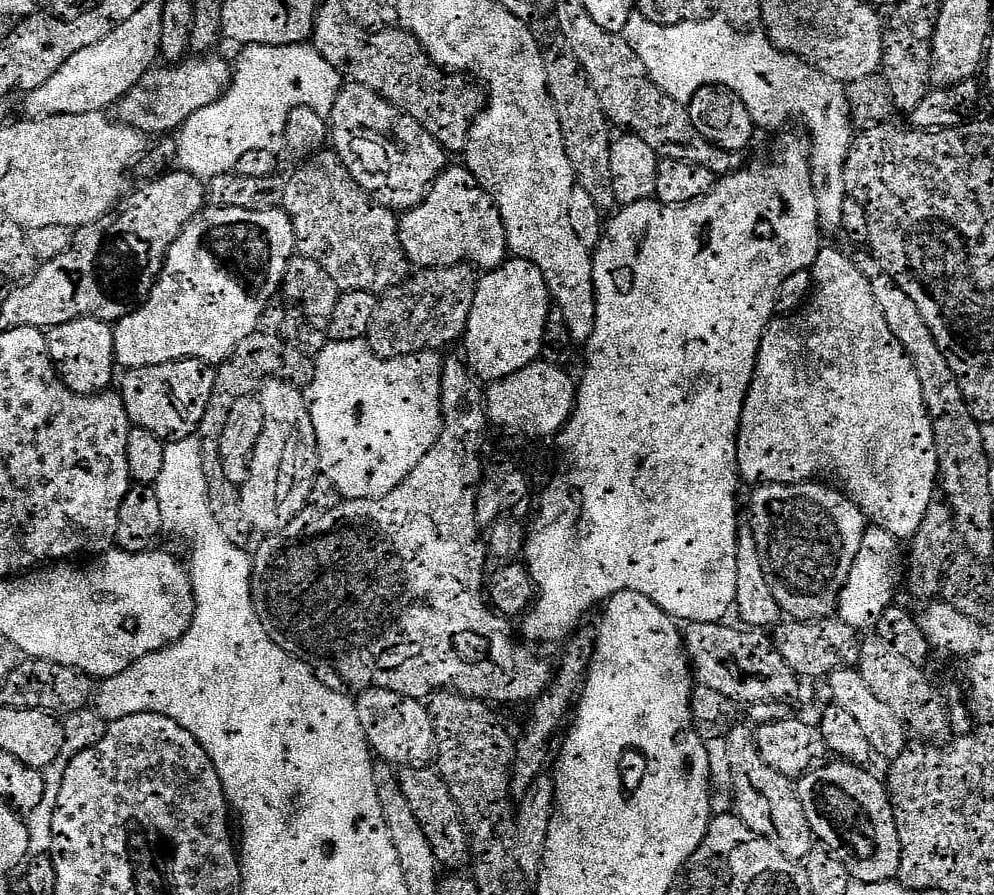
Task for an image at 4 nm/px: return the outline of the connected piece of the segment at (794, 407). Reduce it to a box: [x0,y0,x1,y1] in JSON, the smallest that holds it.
[736,247,940,542]

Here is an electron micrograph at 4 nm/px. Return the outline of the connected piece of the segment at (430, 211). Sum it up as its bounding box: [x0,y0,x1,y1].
[399,166,509,270]

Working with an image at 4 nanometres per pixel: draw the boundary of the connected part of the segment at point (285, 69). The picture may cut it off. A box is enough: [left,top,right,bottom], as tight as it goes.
[174,43,342,178]

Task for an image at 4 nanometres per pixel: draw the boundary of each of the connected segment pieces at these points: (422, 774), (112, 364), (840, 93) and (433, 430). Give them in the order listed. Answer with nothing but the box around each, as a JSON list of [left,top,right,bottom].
[[400,766,470,868],[47,318,118,396],[622,14,849,154],[306,342,442,499]]

